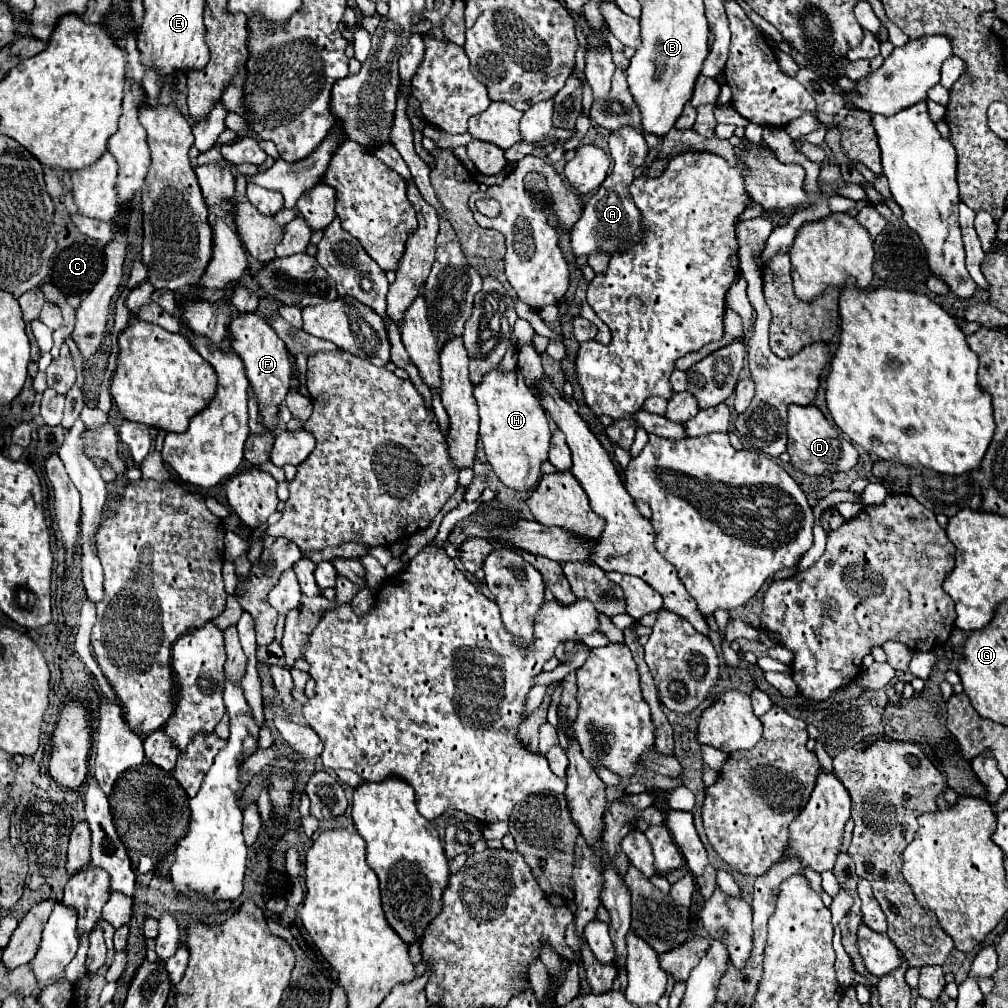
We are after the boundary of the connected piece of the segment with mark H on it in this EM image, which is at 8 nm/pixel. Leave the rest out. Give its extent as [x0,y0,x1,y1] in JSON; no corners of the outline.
[474,368,550,492]

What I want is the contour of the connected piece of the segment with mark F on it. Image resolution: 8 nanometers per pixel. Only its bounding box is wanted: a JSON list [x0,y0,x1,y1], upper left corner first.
[230,314,292,432]

